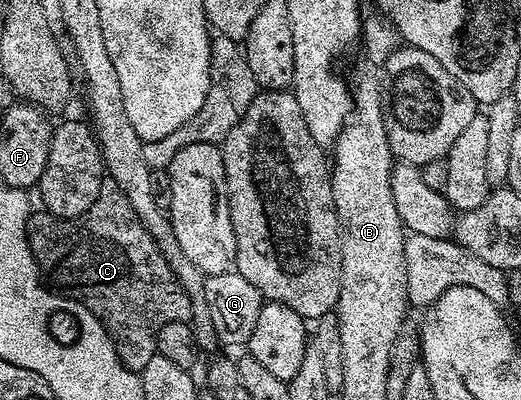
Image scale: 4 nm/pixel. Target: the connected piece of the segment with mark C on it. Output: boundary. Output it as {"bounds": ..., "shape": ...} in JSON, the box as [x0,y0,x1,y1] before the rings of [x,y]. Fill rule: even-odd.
{"bounds":[26,175,194,374],"shape":[[[103,175],[101,196],[92,202],[81,218],[64,220],[45,210],[31,211],[30,220],[26,223],[26,237],[39,273],[63,297],[85,304],[86,309],[106,325],[106,333],[113,340],[118,357],[136,373],[140,374],[157,353],[156,338],[160,334],[160,326],[168,326],[168,322],[173,320],[189,321],[194,315],[190,295],[182,289],[174,275],[174,267],[166,261],[153,234],[144,226],[136,210],[132,210],[132,202],[128,202],[116,178]]]}

